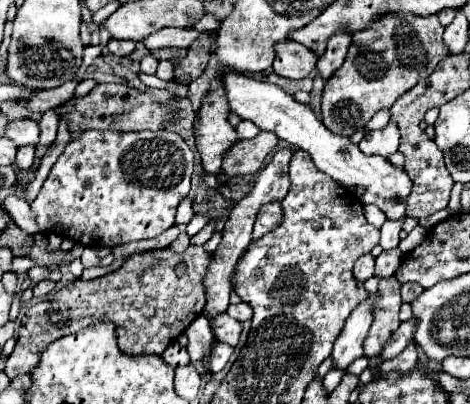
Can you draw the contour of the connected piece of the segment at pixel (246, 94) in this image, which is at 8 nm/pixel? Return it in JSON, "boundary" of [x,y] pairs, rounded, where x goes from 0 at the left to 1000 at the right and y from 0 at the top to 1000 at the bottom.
{"boundary":[[[483,181],[474,205],[479,205],[487,265],[513,295],[530,295],[551,319],[577,324],[606,354],[653,374],[666,389],[674,418],[704,433],[721,458],[777,463],[777,502],[802,507],[823,532],[823,542],[862,537],[862,507],[874,478],[874,443],[857,418],[832,408],[819,389],[768,379],[768,369],[743,339],[704,329],[653,260],[628,250],[615,230],[606,230],[581,205],[547,200],[538,191],[504,186],[504,181]]]}

